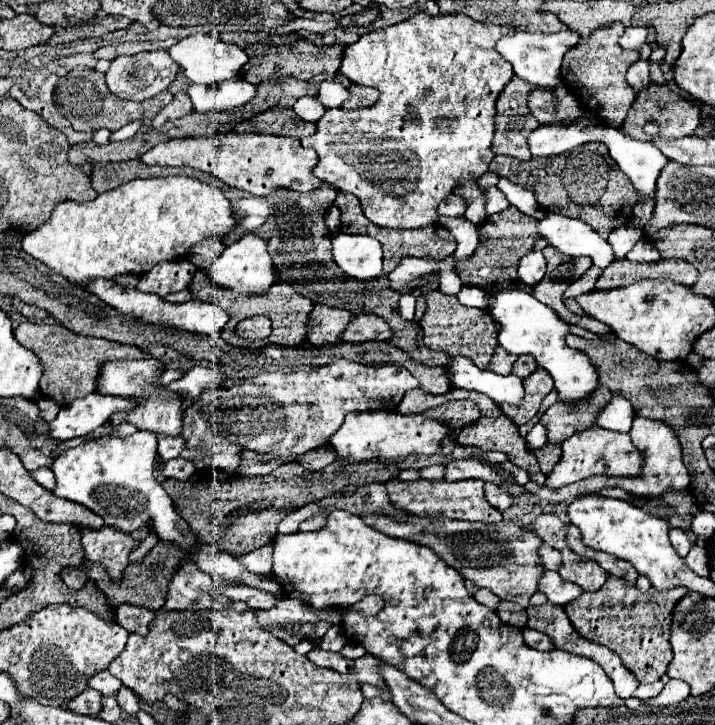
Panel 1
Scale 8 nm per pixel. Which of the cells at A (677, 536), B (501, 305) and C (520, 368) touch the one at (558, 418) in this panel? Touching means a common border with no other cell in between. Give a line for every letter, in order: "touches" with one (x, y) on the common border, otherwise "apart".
A: apart
B: touches (579, 401)
C: apart

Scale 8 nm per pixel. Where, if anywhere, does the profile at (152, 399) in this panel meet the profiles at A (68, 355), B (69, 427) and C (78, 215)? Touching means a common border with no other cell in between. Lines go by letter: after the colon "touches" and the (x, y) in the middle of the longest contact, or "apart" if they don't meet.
A: touches (116, 359)
B: touches (120, 397)
C: apart

